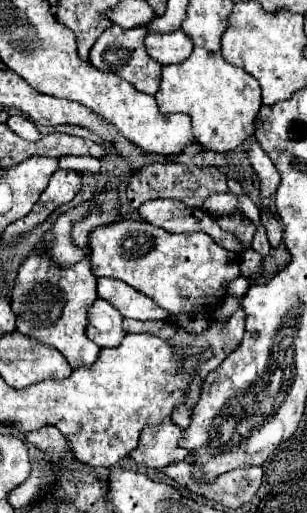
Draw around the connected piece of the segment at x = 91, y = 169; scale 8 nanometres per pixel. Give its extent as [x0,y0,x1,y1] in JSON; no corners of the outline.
[60,156,100,174]

